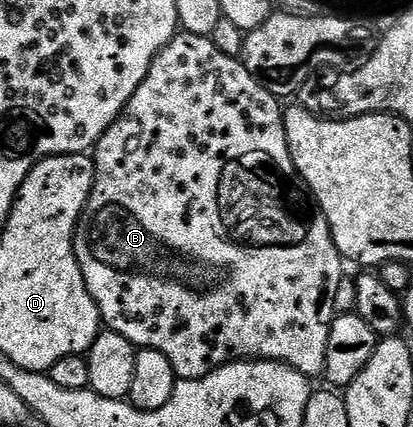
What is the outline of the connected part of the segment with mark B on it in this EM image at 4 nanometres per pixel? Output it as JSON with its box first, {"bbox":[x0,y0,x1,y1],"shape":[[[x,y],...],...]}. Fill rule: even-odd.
{"bbox":[73,31,343,381],"shape":[[[184,31],[178,32],[177,36],[171,39],[171,43],[167,43],[167,47],[163,47],[163,51],[159,51],[159,55],[155,55],[155,59],[147,71],[147,79],[143,79],[143,83],[139,83],[139,91],[135,91],[135,95],[131,95],[125,112],[121,114],[119,120],[99,138],[91,156],[95,166],[93,190],[77,224],[77,230],[73,236],[73,250],[83,273],[87,291],[97,304],[104,328],[108,332],[123,335],[123,339],[127,339],[135,347],[158,349],[160,353],[167,355],[173,372],[183,381],[205,377],[211,371],[229,365],[233,361],[281,361],[310,379],[316,378],[316,373],[317,376],[324,374],[327,335],[335,316],[337,292],[343,280],[343,274],[341,274],[343,258],[335,247],[329,225],[319,223],[319,227],[317,227],[317,223],[311,219],[314,216],[311,213],[319,211],[315,203],[301,203],[301,205],[312,205],[312,207],[297,207],[297,209],[285,209],[279,203],[279,199],[308,199],[311,194],[305,188],[301,178],[297,176],[297,169],[289,154],[282,102],[273,97],[271,91],[264,89],[238,58],[223,55],[223,51],[219,51],[219,47],[215,47],[212,36],[204,37],[203,35],[191,35]],[[225,169],[235,171],[235,173],[231,173],[231,177],[291,179],[291,183],[277,181],[279,189],[283,189],[283,191],[273,193],[273,201],[267,201],[267,205],[275,207],[273,211],[269,209],[269,219],[275,221],[273,225],[295,225],[291,229],[291,231],[295,231],[295,235],[287,235],[287,237],[291,237],[291,243],[295,239],[295,245],[291,245],[289,249],[269,249],[269,251],[257,251],[257,253],[241,251],[241,249],[253,249],[253,247],[249,247],[249,243],[239,241],[225,221],[225,215],[223,215],[225,211],[221,207],[221,181],[223,181]]]}

